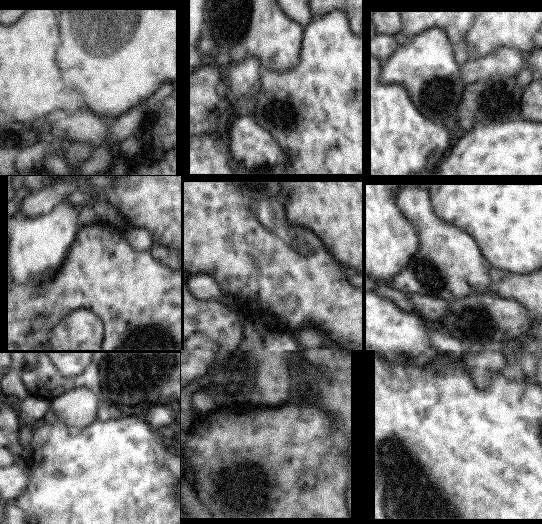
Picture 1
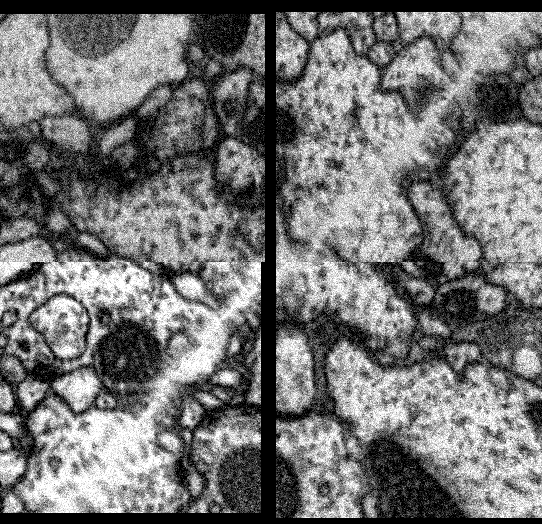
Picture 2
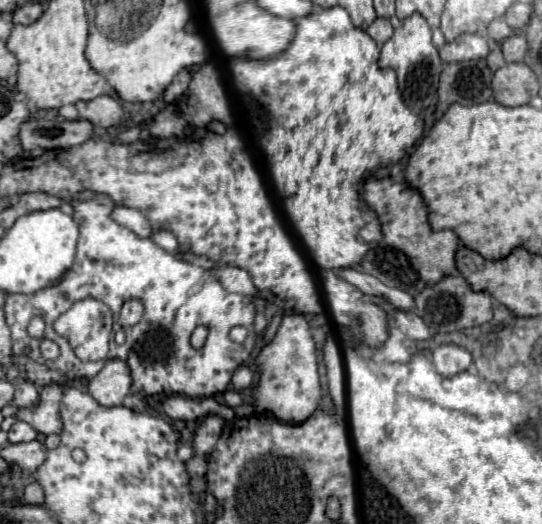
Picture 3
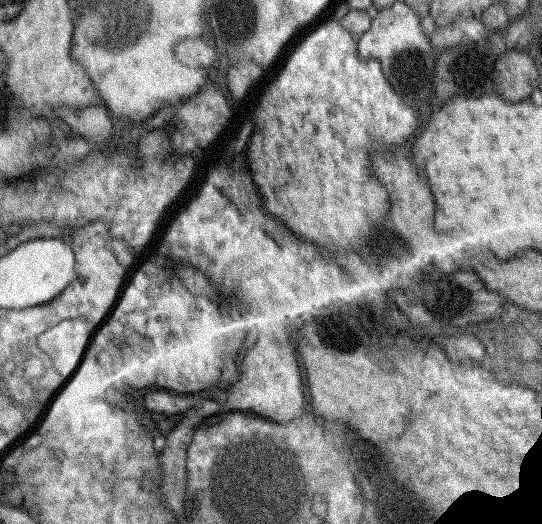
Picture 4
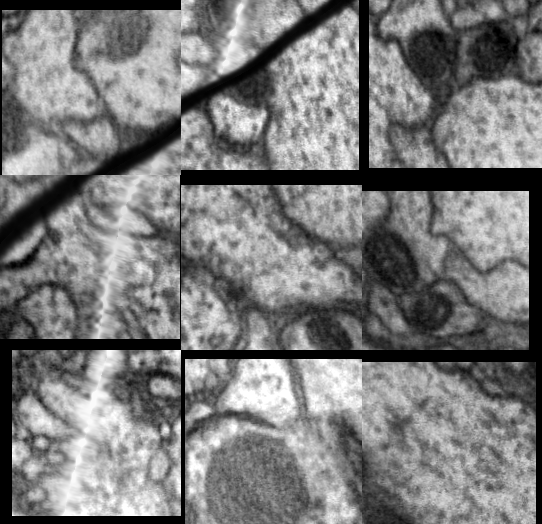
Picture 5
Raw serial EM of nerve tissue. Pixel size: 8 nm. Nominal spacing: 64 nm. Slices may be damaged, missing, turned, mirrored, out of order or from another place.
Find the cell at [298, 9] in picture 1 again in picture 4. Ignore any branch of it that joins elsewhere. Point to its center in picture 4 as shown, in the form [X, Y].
[308, 3]

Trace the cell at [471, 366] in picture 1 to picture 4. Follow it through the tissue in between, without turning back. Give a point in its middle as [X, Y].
[461, 350]

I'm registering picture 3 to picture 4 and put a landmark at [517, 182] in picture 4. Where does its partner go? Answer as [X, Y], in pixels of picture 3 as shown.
[516, 174]

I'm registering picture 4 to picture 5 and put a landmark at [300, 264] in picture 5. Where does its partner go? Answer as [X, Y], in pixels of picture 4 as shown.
[288, 264]

